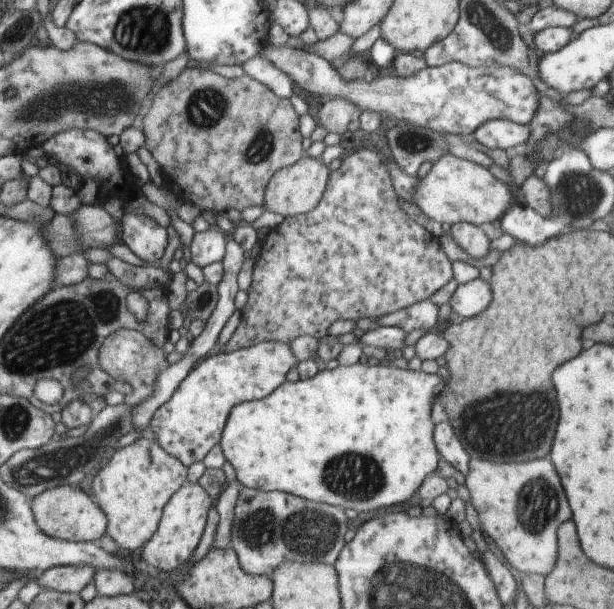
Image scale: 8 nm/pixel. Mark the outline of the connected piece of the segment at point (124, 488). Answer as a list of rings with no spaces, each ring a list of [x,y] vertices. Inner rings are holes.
[[[136,435],[111,451],[105,464],[93,478],[95,503],[107,513],[111,537],[126,555],[145,545],[157,531],[163,509],[169,499],[187,481],[186,465],[170,455],[157,442]]]

